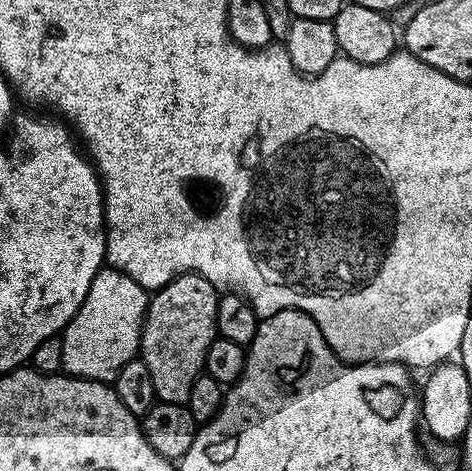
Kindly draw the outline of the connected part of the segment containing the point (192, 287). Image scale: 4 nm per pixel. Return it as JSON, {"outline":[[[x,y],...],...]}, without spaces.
{"outline":[[[184,273],[150,294],[139,353],[160,402],[183,403],[190,398],[191,384],[200,376],[207,349],[217,337],[215,316],[219,314],[220,300],[215,285],[197,273]]]}

